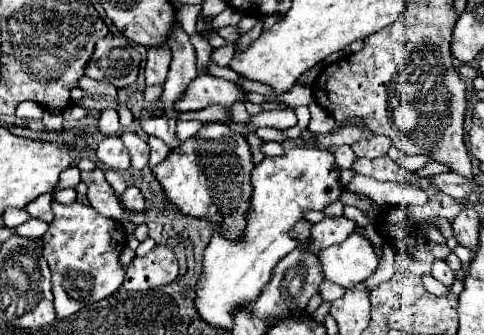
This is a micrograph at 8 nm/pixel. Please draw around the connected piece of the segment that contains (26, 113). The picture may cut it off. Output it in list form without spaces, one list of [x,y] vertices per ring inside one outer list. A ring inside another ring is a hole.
[[[24,102],[22,106],[16,108],[16,116],[22,118],[24,122],[30,122],[30,120],[41,120],[42,112],[44,112],[42,106],[32,104],[32,102]]]

